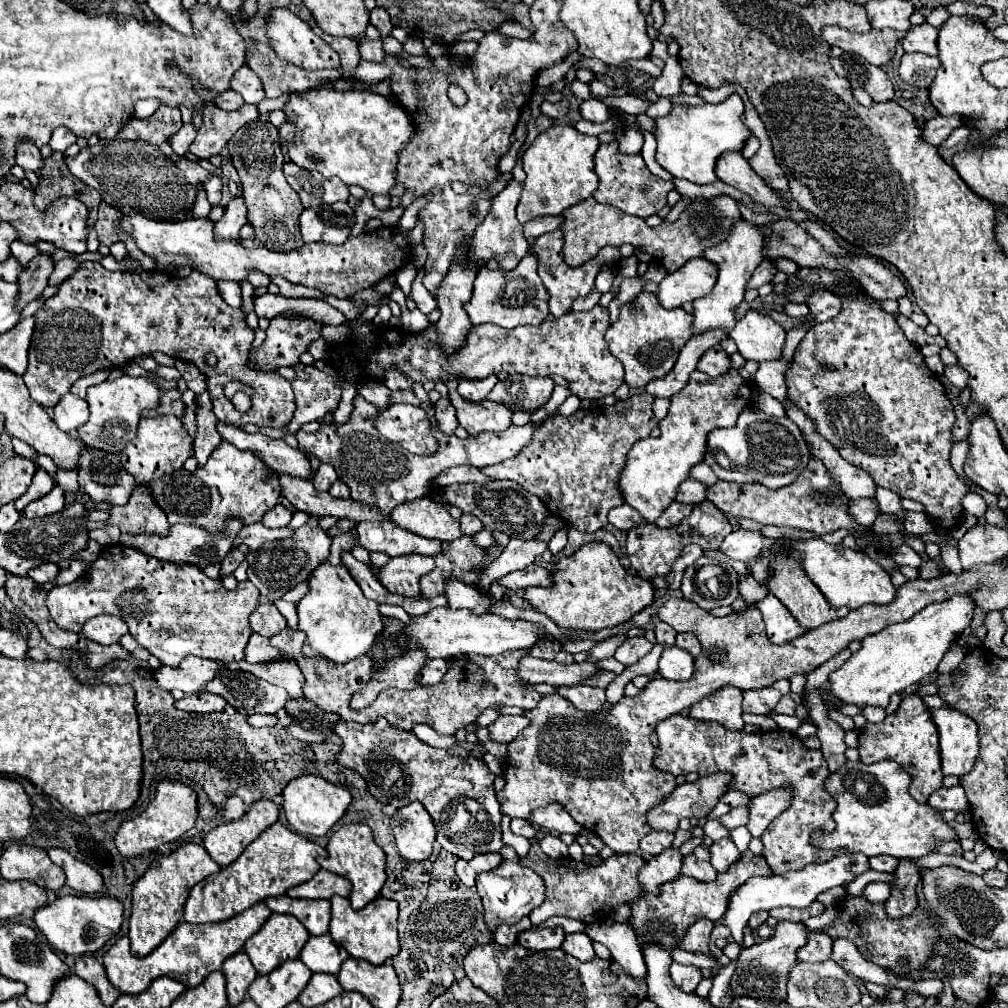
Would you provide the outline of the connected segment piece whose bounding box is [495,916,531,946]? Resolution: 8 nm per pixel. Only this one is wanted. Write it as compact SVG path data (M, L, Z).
M527 916L521 918L521 922L517 922L517 924L513 924L513 926L509 926L509 924L497 926L495 942L501 944L501 946L513 946L515 940L517 940L517 934L519 934L521 930L527 930L527 928L531 928L531 922L529 922Z

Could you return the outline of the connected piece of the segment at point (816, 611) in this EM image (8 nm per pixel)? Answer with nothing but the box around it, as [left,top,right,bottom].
[769,554,849,630]

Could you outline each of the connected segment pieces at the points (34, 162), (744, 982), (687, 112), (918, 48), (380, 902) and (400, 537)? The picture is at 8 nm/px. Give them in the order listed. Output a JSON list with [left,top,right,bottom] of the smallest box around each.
[[15,142,43,172],[731,922,813,1000],[653,94,751,184],[901,22,937,56],[329,896,399,964],[357,520,443,556]]

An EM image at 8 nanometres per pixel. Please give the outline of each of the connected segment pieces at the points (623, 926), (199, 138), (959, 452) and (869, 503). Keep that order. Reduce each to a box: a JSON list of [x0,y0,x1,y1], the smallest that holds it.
[[585,922,647,978],[189,106,259,160],[951,440,969,486],[849,498,879,526]]

